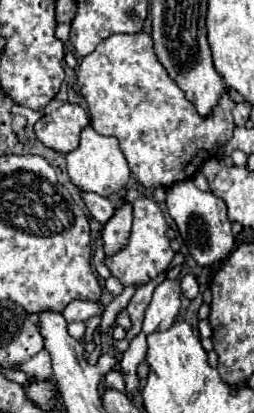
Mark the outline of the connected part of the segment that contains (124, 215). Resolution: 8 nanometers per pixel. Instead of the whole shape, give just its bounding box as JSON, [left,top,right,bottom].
[103,204,133,256]

